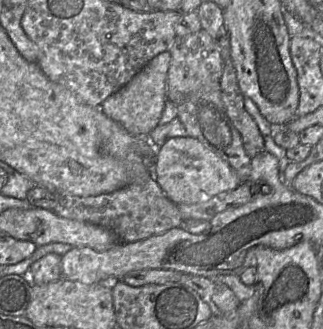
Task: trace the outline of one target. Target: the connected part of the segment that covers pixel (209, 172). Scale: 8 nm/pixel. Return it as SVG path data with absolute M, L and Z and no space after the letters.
M173 137L161 147L151 163L156 182L174 204L196 204L238 187L242 181L231 166L198 139Z

